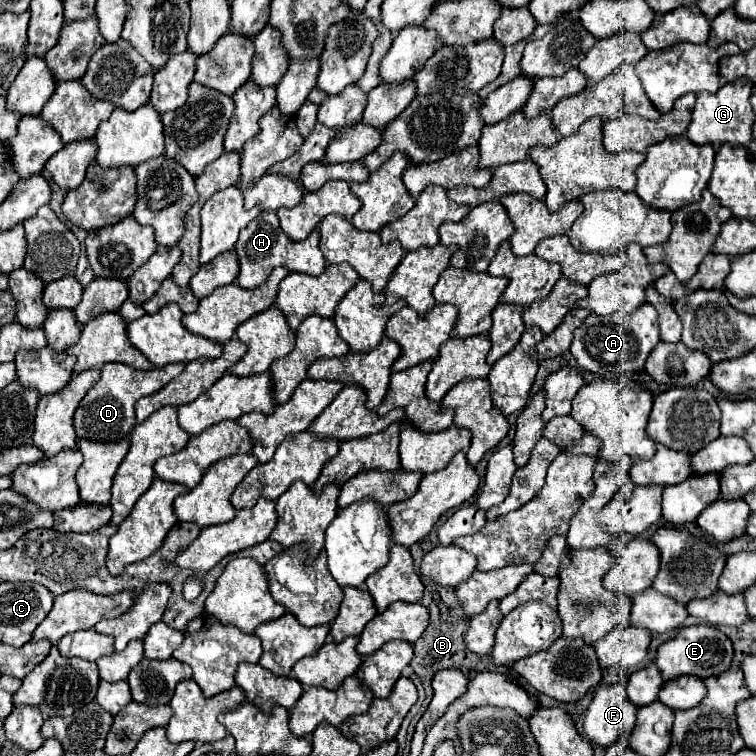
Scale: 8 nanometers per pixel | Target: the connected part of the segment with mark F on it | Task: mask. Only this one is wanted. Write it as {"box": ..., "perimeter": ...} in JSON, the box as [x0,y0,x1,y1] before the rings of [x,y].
{"box":[584,684,638,746],"perimeter":[[[622,684],[598,686],[586,710],[584,732],[592,742],[610,746],[620,736],[628,736],[632,732],[636,710],[638,708],[630,702]]]}

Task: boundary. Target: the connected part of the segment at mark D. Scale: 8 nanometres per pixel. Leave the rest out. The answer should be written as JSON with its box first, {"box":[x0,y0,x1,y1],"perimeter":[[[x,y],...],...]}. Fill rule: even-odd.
{"box":[74,362,184,440],"perimeter":[[[110,362],[102,368],[100,380],[88,390],[84,400],[80,402],[76,414],[74,414],[74,428],[78,438],[88,438],[88,440],[118,440],[124,438],[132,432],[136,426],[136,416],[134,416],[134,404],[142,396],[150,396],[158,390],[162,390],[174,376],[178,376],[184,370],[184,364],[170,364],[162,368],[152,368],[152,370],[136,370],[132,366],[120,364],[120,362]]]}

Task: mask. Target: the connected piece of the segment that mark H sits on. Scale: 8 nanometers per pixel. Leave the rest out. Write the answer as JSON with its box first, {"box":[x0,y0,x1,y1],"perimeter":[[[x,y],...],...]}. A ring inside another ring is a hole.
{"box":[236,212,326,288],"perimeter":[[[260,212],[256,220],[252,220],[242,232],[240,232],[240,238],[236,242],[236,254],[238,254],[238,260],[240,260],[240,274],[236,278],[236,282],[242,286],[242,288],[256,288],[260,286],[272,272],[272,268],[276,266],[286,266],[290,272],[304,272],[304,274],[312,274],[312,276],[318,276],[326,270],[326,262],[324,262],[324,256],[318,248],[318,242],[320,242],[320,236],[316,230],[310,232],[310,236],[302,242],[294,242],[290,240],[280,224],[278,224],[278,218],[276,218],[276,212]]]}

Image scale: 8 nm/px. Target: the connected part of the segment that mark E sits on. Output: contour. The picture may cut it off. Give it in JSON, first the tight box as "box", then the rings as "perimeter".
{"box":[654,624,734,682],"perimeter":[[[694,624],[694,626],[680,628],[680,632],[672,640],[660,644],[654,662],[662,674],[662,680],[666,682],[682,674],[694,674],[698,678],[714,676],[730,668],[732,656],[734,656],[732,642],[722,630],[718,630],[716,626],[708,626],[708,624]]]}

